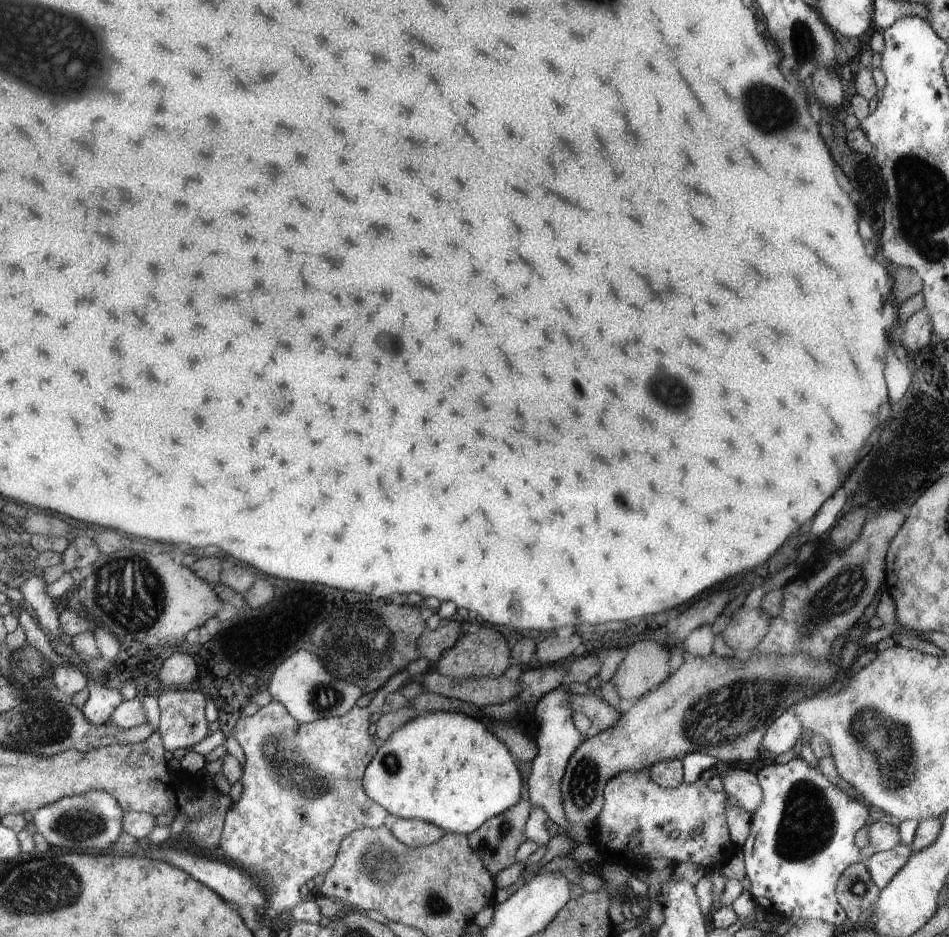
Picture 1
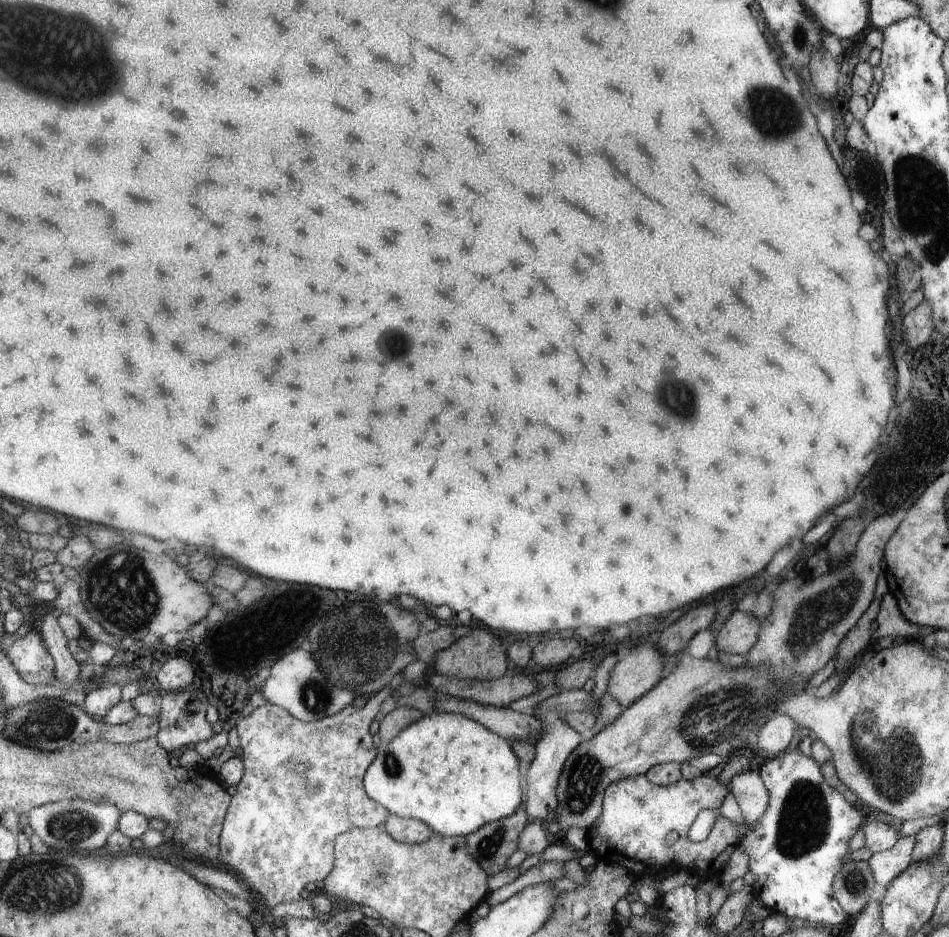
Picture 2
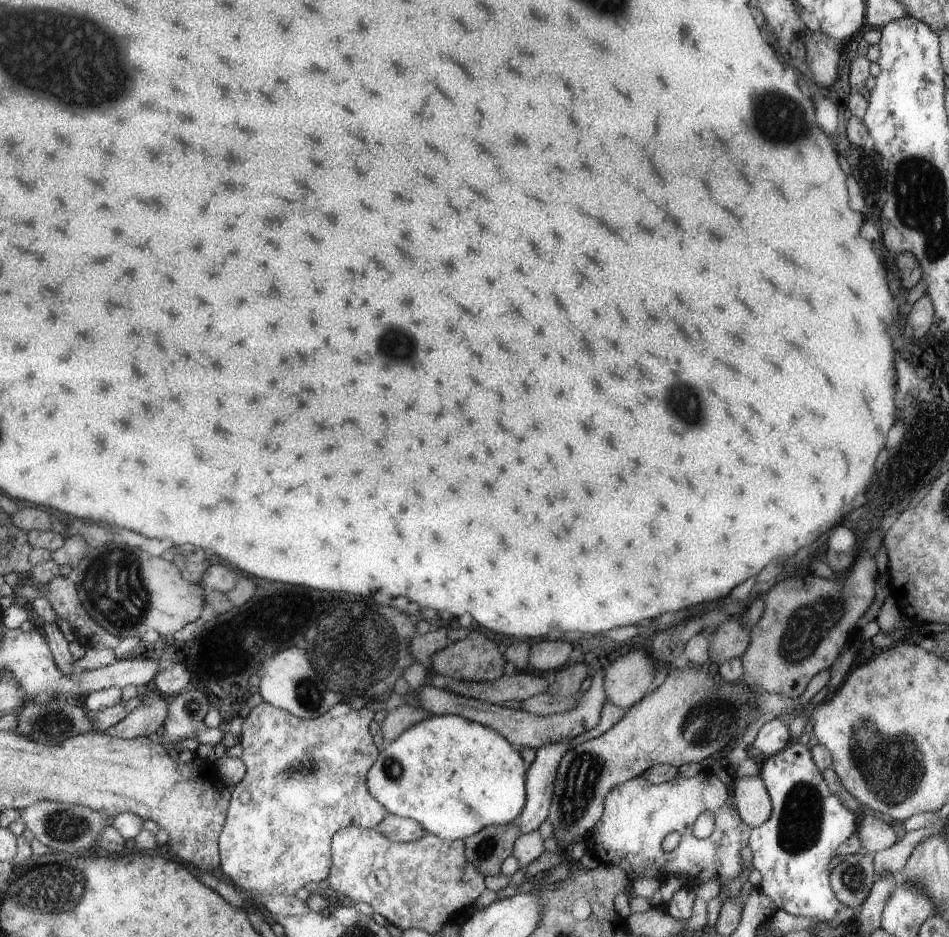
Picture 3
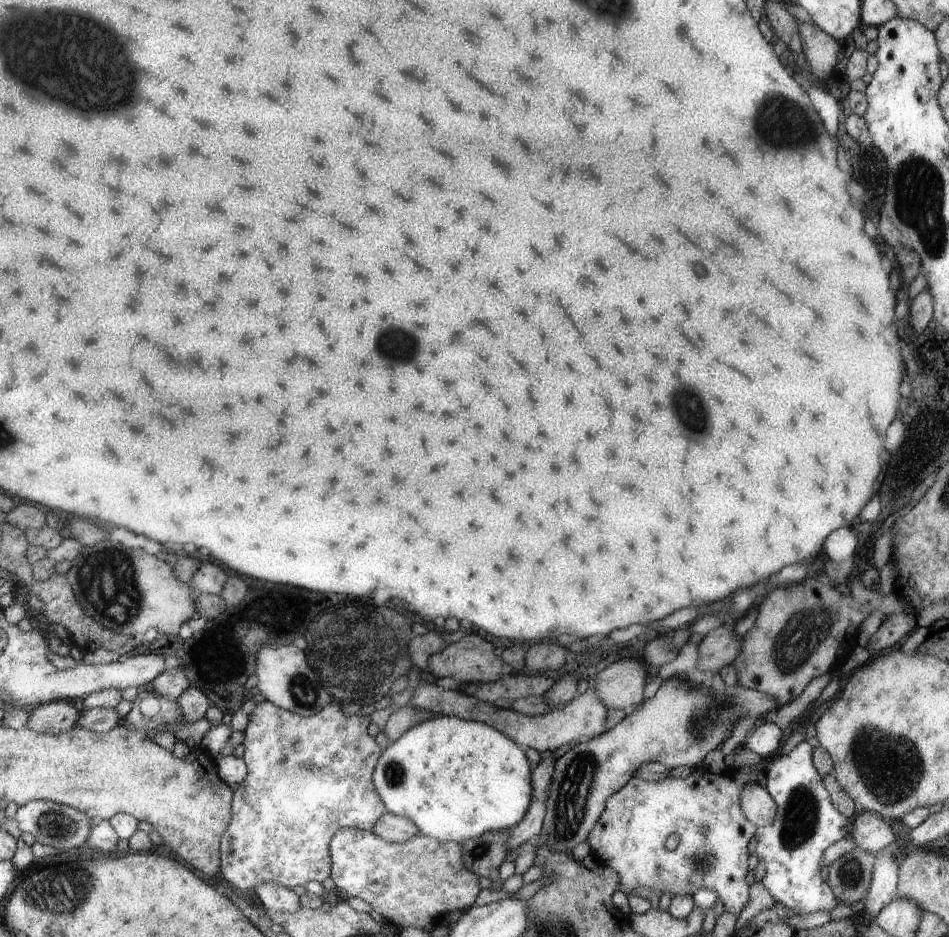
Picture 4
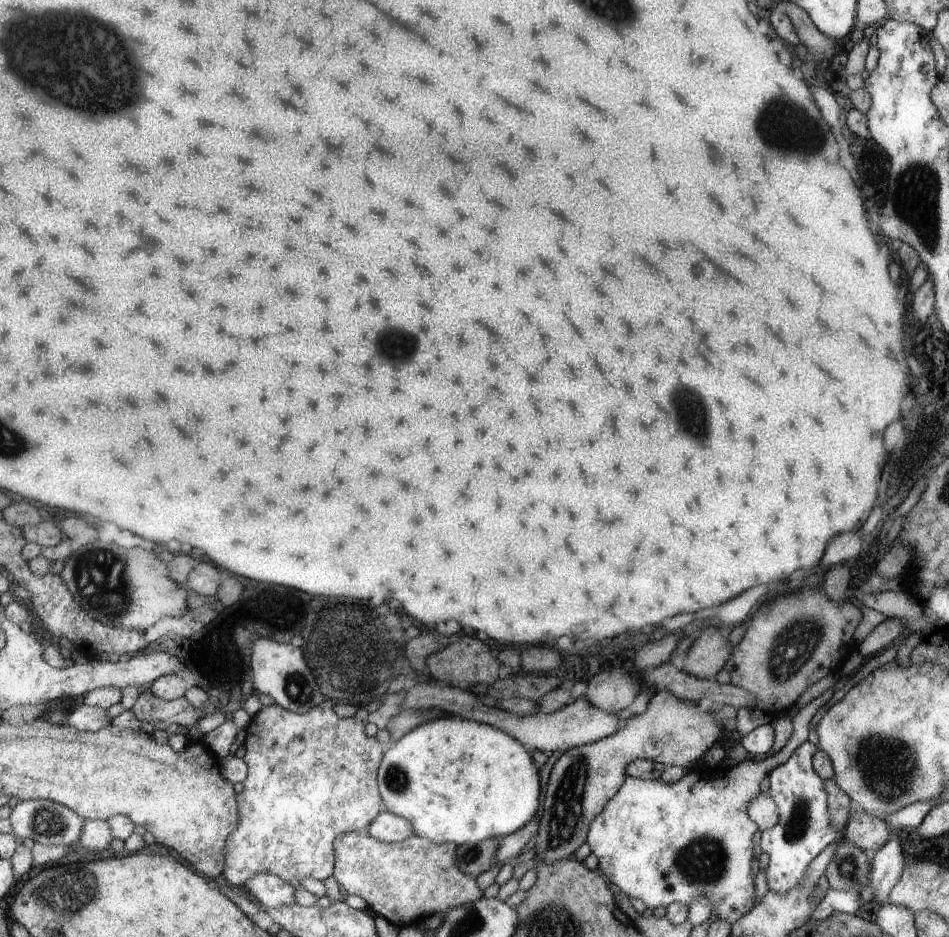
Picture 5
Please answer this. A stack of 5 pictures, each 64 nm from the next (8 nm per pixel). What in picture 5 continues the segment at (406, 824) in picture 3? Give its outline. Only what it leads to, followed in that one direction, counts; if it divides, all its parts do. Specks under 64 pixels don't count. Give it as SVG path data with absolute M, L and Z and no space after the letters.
M387 810L375 816L375 820L365 828L365 832L383 844L399 844L415 834L409 820L399 818Z

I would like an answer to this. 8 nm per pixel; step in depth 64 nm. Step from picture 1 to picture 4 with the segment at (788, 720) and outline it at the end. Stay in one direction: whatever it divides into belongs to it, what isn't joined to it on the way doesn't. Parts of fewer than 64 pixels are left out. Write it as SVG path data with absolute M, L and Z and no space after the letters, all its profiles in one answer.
M765 722L743 740L741 748L749 748L751 752L767 760L781 750L781 744L783 744L783 730L779 730L779 726L771 722Z

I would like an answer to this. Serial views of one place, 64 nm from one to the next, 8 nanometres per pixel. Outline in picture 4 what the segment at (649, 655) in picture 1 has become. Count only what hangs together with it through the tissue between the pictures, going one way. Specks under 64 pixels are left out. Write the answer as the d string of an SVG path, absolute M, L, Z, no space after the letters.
M633 658L617 660L593 678L593 690L607 710L623 710L641 700L651 676L651 670Z

